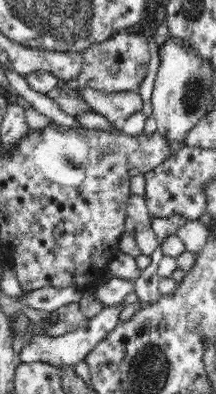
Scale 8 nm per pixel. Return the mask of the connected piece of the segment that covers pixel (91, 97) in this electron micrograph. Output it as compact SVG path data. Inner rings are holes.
M79 87L77 93L81 97L84 110L90 110L105 117L111 124L121 124L131 114L141 112L143 108L142 98L138 91L108 94L91 87Z

